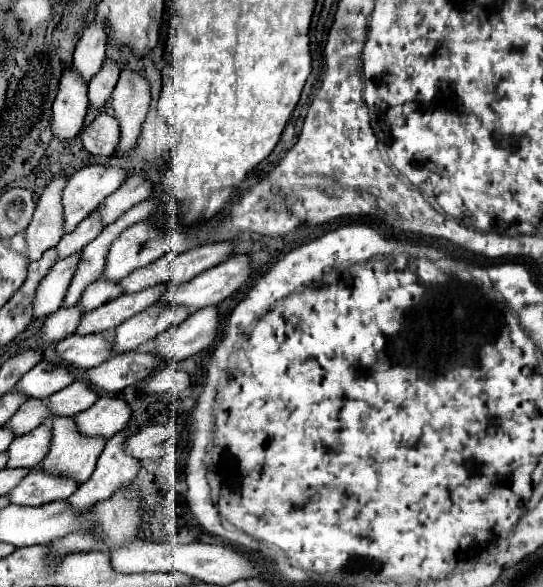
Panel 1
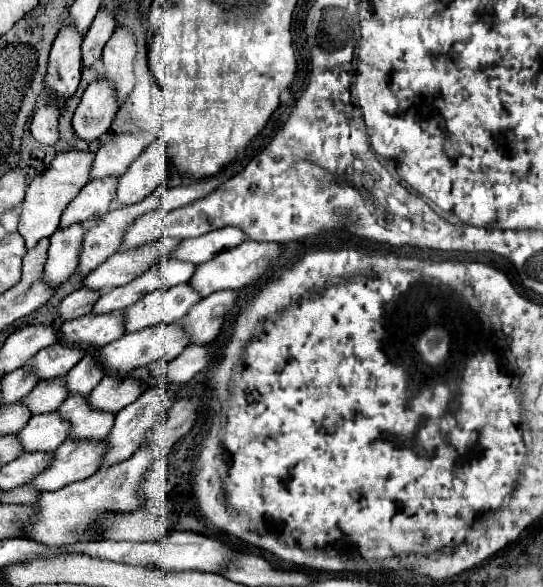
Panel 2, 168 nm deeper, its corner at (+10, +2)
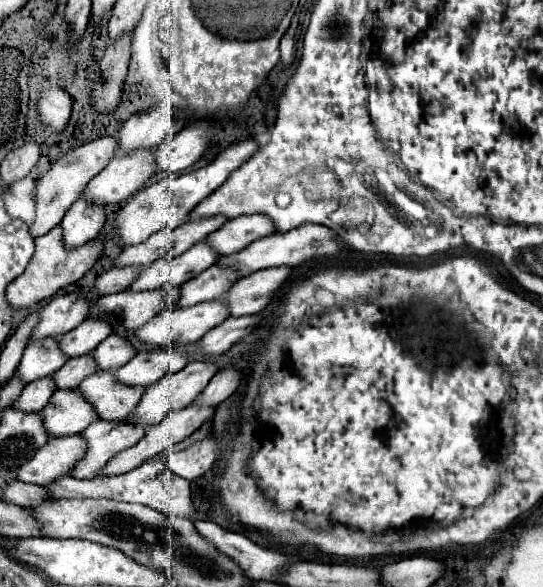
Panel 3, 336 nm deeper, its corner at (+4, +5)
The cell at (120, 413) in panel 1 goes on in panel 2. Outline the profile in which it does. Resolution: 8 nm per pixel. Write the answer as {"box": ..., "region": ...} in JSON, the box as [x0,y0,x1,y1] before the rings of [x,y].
{"box":[88,375,146,413],"region":[[[106,375],[98,383],[98,387],[88,395],[88,399],[90,399],[90,405],[94,405],[96,409],[118,413],[120,409],[136,401],[144,393],[144,389],[146,385],[142,381],[136,381],[130,377],[120,379],[120,377]]]}

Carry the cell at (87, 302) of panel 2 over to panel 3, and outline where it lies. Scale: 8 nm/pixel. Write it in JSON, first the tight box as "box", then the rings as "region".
{"box":[94,268,138,296],"region":[[[112,268],[112,270],[108,270],[96,278],[94,288],[100,296],[116,294],[116,292],[126,290],[136,276],[138,276],[136,268]]]}

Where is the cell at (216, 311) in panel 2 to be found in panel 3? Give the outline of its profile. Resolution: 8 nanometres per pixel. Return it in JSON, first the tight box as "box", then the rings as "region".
{"box":[224,268,292,316],"region":[[[266,268],[258,270],[250,276],[244,276],[232,284],[232,288],[224,294],[224,304],[228,306],[230,316],[246,316],[258,314],[272,300],[274,292],[282,288],[288,280],[292,268]]]}

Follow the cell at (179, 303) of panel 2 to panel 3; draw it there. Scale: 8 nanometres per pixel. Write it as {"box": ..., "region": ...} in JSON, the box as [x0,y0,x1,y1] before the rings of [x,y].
{"box":[176,264,238,308],"region":[[[214,264],[190,282],[182,284],[176,308],[190,308],[194,304],[220,300],[226,290],[234,284],[234,280],[238,280],[238,274],[234,274],[234,270]]]}

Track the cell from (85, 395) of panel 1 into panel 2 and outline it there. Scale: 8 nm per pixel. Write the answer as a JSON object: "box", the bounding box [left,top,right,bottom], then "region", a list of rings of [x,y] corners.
{"box":[66,355,104,395],"region":[[[84,355],[82,361],[78,361],[74,365],[74,369],[66,375],[66,385],[70,389],[70,393],[80,393],[80,395],[88,395],[104,377],[104,367],[98,365],[94,355]]]}

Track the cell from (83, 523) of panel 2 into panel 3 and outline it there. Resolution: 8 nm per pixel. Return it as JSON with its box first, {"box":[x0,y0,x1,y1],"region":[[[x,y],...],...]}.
{"box":[98,406,214,476],"region":[[[188,406],[188,408],[182,408],[182,410],[170,410],[170,414],[162,420],[162,424],[148,428],[146,434],[144,434],[144,438],[142,438],[136,446],[132,446],[132,448],[120,452],[118,456],[114,456],[114,458],[104,466],[104,470],[98,472],[98,476],[118,476],[118,474],[126,474],[128,470],[134,470],[136,466],[142,466],[142,462],[154,458],[156,454],[162,454],[162,452],[168,450],[170,446],[174,446],[174,444],[182,442],[184,438],[188,438],[194,430],[198,430],[198,428],[200,428],[206,420],[210,420],[212,416],[214,416],[214,408],[204,408],[204,406]]]}

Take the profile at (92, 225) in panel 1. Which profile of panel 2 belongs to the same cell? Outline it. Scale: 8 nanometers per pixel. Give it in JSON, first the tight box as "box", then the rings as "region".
{"box":[60,177,118,227],"region":[[[102,177],[88,181],[64,209],[60,227],[68,227],[78,221],[82,223],[94,215],[106,215],[112,207],[112,199],[116,199],[116,187],[118,177]]]}

